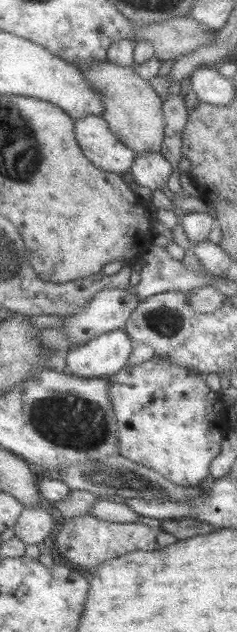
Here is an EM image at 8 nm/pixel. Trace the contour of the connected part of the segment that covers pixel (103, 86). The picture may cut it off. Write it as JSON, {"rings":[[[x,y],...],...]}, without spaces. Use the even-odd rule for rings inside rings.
{"rings":[[[108,61],[97,64],[94,68],[82,68],[87,77],[105,96],[107,106],[106,121],[115,133],[126,143],[136,149],[139,156],[149,152],[162,152],[166,140],[166,116],[164,116],[164,99],[152,87],[134,66],[124,66]]]}

